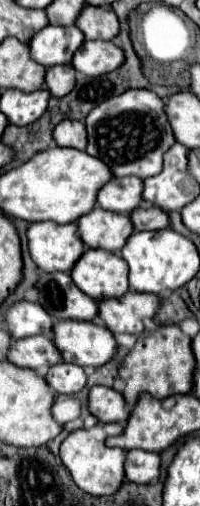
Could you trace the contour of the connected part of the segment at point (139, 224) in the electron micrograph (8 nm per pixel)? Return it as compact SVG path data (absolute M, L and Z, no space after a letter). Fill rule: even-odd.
M143 205L135 209L129 217L137 231L159 231L169 227L169 215L163 209L157 209L153 205Z

